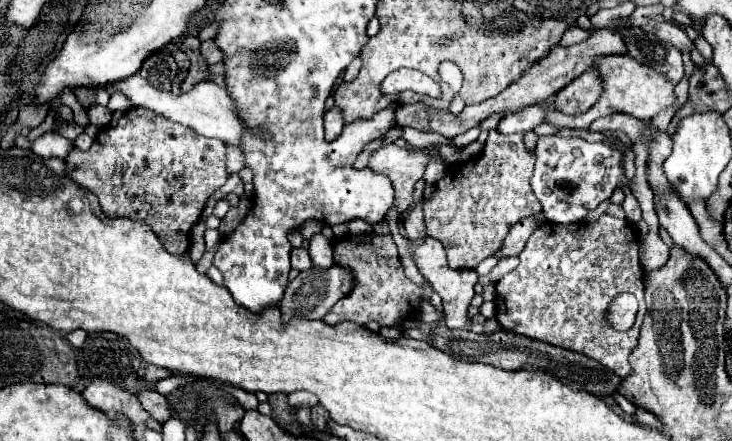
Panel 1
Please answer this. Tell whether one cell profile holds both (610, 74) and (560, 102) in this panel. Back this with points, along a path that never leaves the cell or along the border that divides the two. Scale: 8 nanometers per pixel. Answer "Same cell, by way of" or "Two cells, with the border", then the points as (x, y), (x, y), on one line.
Two cells, with the border (555, 111), (565, 115), (579, 116), (584, 115), (596, 103), (596, 100), (601, 96), (602, 81), (597, 71), (592, 68)

